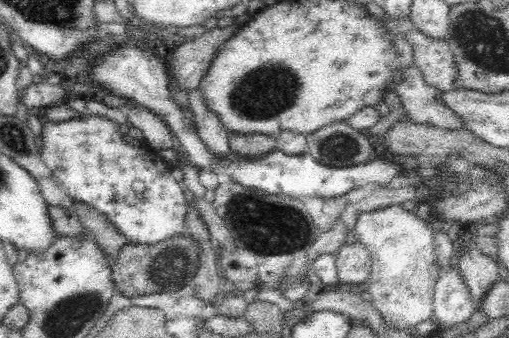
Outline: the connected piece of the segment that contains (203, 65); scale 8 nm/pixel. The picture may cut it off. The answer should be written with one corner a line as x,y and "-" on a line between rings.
237,20
228,27
220,29
218,27
205,30
199,37
193,39
187,39
182,45
178,46
172,58
170,60
170,66
172,67
172,75
178,79
179,87
184,89
195,90
199,87
202,78
207,75
212,61
216,53
218,53
219,47
228,39
230,39
240,27
247,21

